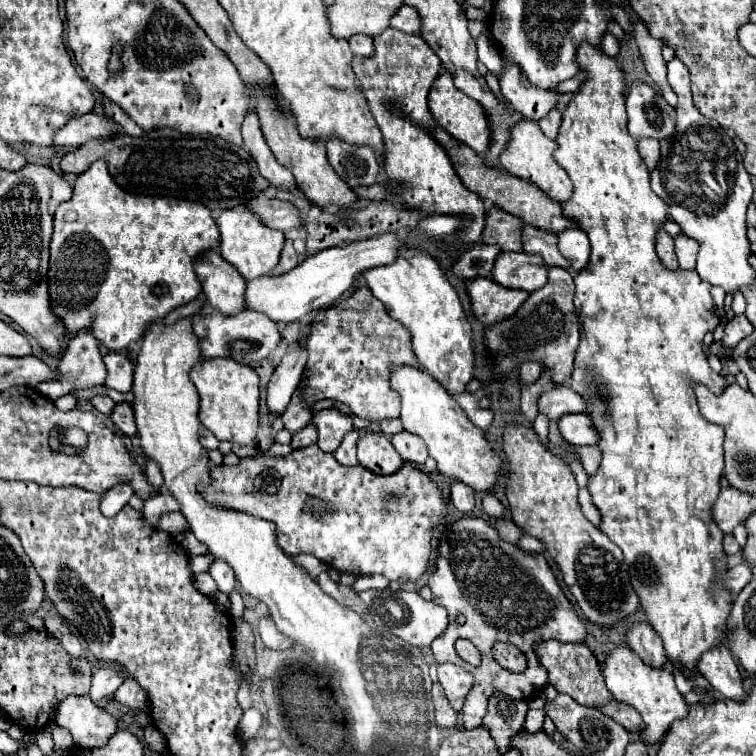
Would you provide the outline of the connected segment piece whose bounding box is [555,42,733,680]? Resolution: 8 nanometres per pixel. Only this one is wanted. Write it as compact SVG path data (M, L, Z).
M583 42L577 48L577 64L579 64L579 72L585 74L585 80L581 82L579 90L573 94L571 102L567 104L565 112L563 112L563 122L559 128L559 136L557 136L557 144L559 148L555 150L555 160L567 170L569 178L573 180L573 194L571 198L563 204L563 214L569 218L575 218L581 228L587 232L589 240L591 240L591 258L589 264L585 266L585 270L581 270L575 276L575 312L581 320L581 342L575 354L575 368L571 374L571 388L577 390L577 394L581 394L587 402L589 402L589 410L587 414L591 416L595 428L599 430L599 448L603 452L603 460L599 464L597 474L589 476L587 488L591 492L593 504L599 508L603 524L599 526L601 532L605 532L609 536L611 542L615 542L625 556L625 562L629 566L629 576L631 576L631 586L637 592L639 600L641 600L641 610L647 616L647 622L653 626L653 630L661 636L663 646L665 646L665 656L667 662L679 662L679 668L683 672L683 676L687 680L693 678L693 674L699 674L697 670L697 662L703 656L703 652L709 652L717 646L727 644L727 620L729 620L729 612L733 608L733 594L725 588L725 582L721 576L717 576L717 568L715 562L725 558L725 550L723 550L723 532L719 530L719 526L713 520L713 504L721 492L719 488L719 480L721 480L721 472L723 472L723 428L705 420L699 412L695 394L689 386L689 380L695 382L703 382L705 386L713 388L713 392L721 392L725 388L723 376L713 372L707 356L701 348L703 336L709 330L715 330L715 326L719 324L717 312L715 312L715 304L713 298L709 296L709 284L703 282L699 278L699 274L695 270L667 270L661 260L657 258L655 252L655 234L659 230L659 226L663 226L663 222L667 220L667 210L669 204L665 204L661 198L657 198L657 194L653 194L651 184L649 184L649 170L645 168L639 152L637 152L637 140L629 136L627 132L627 114L625 114L625 72L621 70L617 58L607 56L601 48L595 48L589 42Z

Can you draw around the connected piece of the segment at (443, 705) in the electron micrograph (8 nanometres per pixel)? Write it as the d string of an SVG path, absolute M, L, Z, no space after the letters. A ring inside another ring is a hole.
M433 684L433 706L435 706L435 722L437 726L443 726L443 728L449 728L449 726L455 726L457 724L457 714L451 710L447 698L445 698L445 692L441 690L439 684Z

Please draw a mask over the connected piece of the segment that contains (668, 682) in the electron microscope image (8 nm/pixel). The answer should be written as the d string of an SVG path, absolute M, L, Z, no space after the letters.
M615 646L605 662L603 662L603 676L607 682L607 688L611 690L611 694L615 696L615 700L625 702L629 706L633 706L645 726L641 732L641 740L643 742L657 742L663 738L663 734L669 730L673 720L685 718L687 714L687 704L683 700L683 696L679 694L677 686L675 686L675 676L669 668L653 668L653 666L645 666L645 662L629 648L629 646Z

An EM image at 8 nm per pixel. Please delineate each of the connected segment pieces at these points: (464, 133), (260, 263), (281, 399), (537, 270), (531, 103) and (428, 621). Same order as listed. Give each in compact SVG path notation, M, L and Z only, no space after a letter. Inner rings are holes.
M439 74L437 76L437 80L433 82L431 92L429 92L429 110L431 110L433 118L437 120L437 124L443 126L453 138L471 146L479 154L485 152L485 148L491 142L489 140L491 138L489 116L485 114L485 108L481 104L477 104L477 100L473 100L471 96L465 96L465 92L461 92L453 84L453 74Z
M237 206L233 210L223 210L217 218L217 226L221 232L219 242L219 254L231 262L243 278L253 280L265 274L271 274L271 270L279 262L279 254L285 244L285 234L281 230L273 230L261 222L261 218L249 208L249 206Z
M297 346L283 356L267 384L267 406L271 414L281 416L289 406L291 396L301 380L301 368L305 368L305 350Z
M501 252L493 266L493 280L507 288L533 292L549 280L549 266L539 254Z
M507 62L499 78L499 84L501 84L503 96L511 102L511 106L517 112L521 112L523 118L535 120L535 122L541 120L549 110L553 110L559 98L551 90L529 86L529 80L525 78L525 74L521 74L521 70L517 70L515 66L509 66Z
M395 592L395 596L409 610L405 626L393 626L389 632L403 638L411 646L429 646L447 628L447 610L423 600L417 592Z

